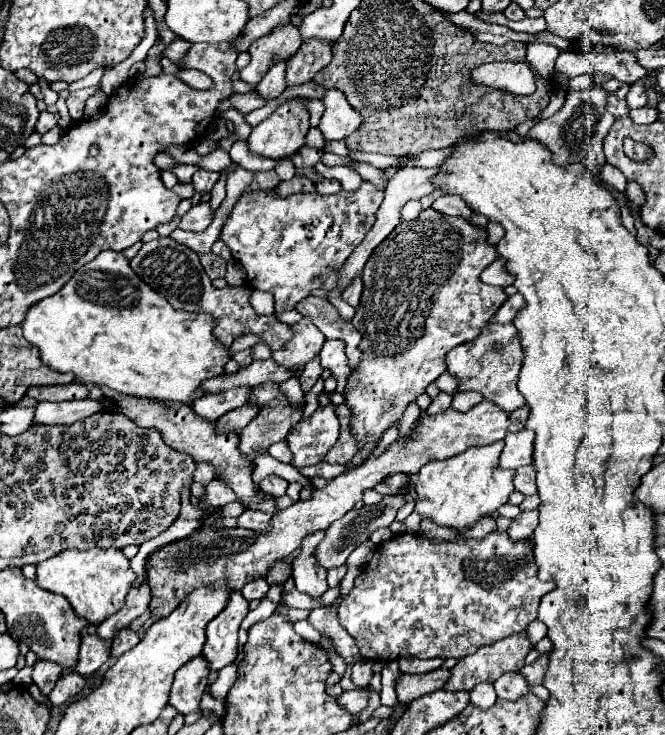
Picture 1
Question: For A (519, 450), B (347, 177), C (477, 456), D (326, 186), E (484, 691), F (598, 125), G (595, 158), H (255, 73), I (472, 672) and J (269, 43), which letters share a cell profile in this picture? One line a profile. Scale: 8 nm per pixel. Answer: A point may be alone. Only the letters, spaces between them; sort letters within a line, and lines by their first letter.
A
B
C
D
E
F G
H J
I

